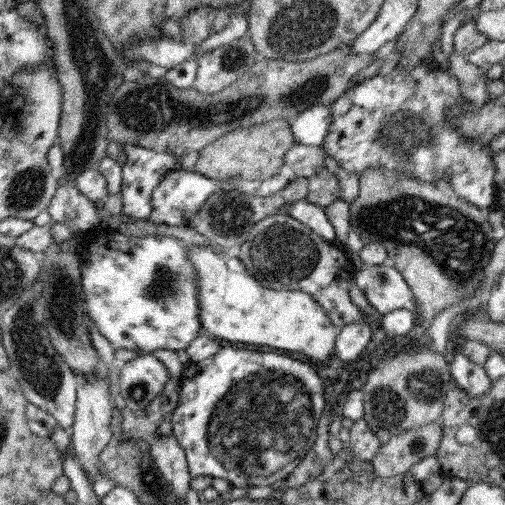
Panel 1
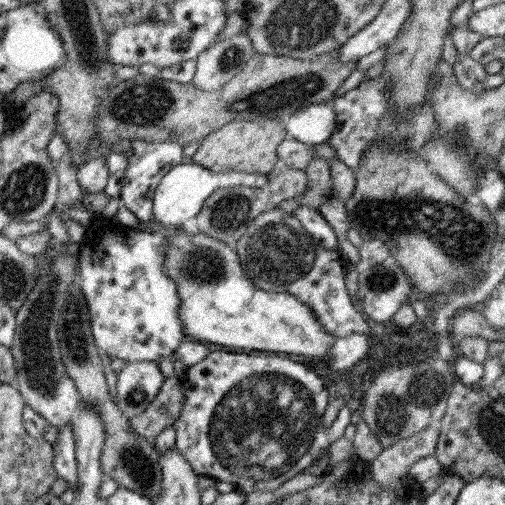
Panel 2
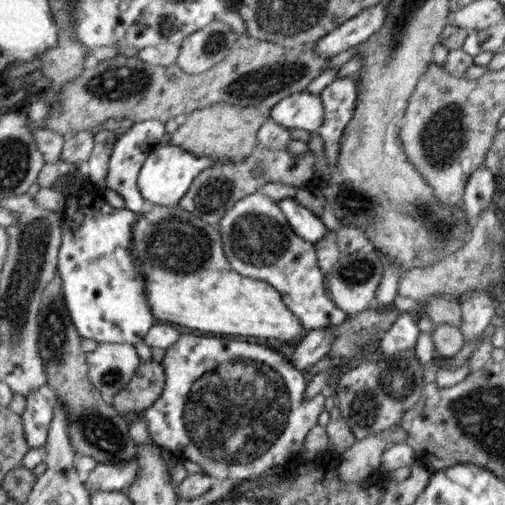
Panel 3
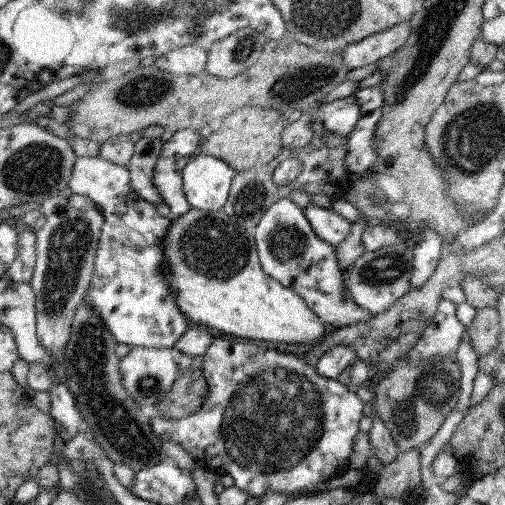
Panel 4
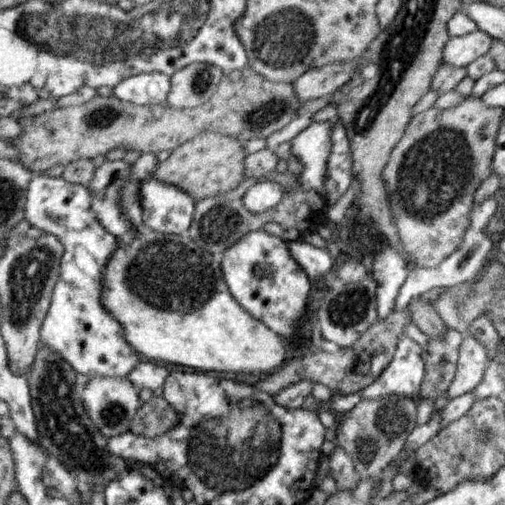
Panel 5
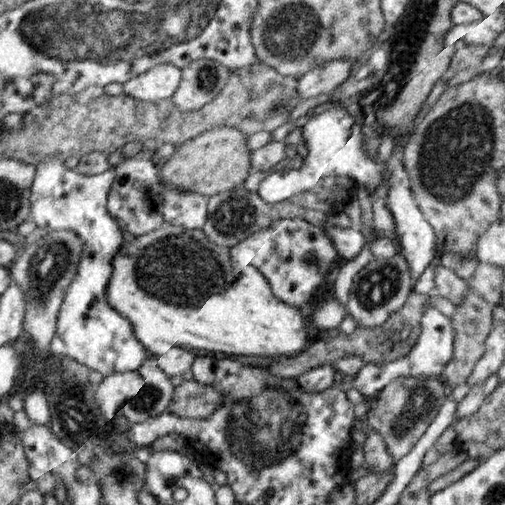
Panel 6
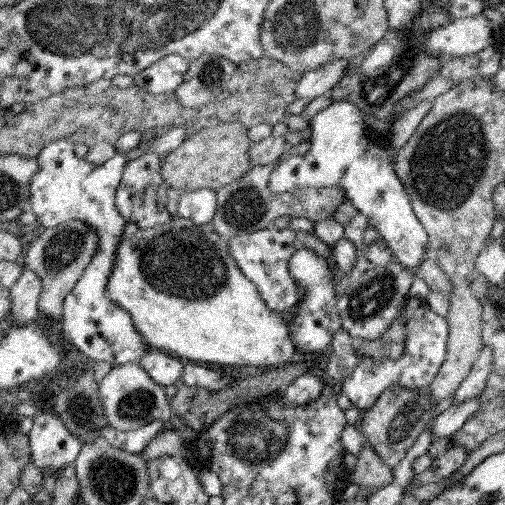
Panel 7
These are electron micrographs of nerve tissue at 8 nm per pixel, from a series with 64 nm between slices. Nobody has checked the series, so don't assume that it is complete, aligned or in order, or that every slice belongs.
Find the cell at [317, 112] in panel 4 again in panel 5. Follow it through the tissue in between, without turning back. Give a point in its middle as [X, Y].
[313, 146]

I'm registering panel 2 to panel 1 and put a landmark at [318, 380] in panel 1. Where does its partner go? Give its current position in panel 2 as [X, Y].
[320, 382]

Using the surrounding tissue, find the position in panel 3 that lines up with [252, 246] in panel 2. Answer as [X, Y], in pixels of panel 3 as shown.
[232, 229]

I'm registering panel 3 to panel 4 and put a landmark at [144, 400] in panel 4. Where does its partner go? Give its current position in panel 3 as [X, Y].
[109, 392]

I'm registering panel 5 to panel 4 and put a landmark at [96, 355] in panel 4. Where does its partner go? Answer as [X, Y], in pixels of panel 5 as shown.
[60, 385]

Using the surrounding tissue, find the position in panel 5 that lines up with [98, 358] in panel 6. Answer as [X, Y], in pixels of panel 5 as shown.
[82, 360]

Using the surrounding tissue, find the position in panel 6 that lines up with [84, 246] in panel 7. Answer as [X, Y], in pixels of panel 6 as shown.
[77, 253]

